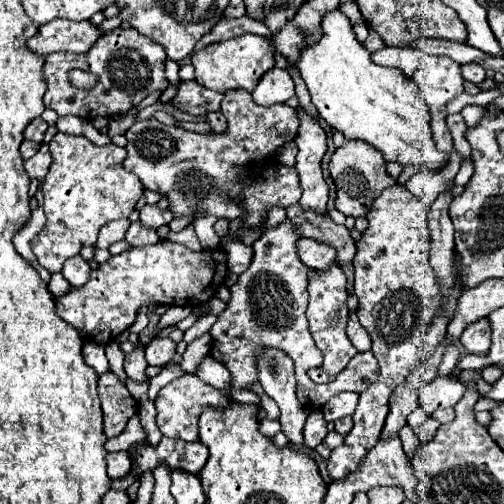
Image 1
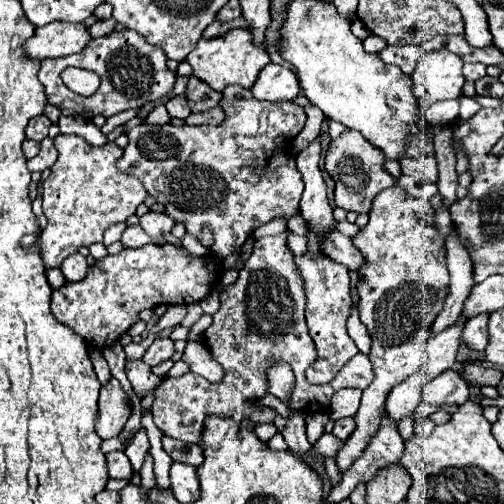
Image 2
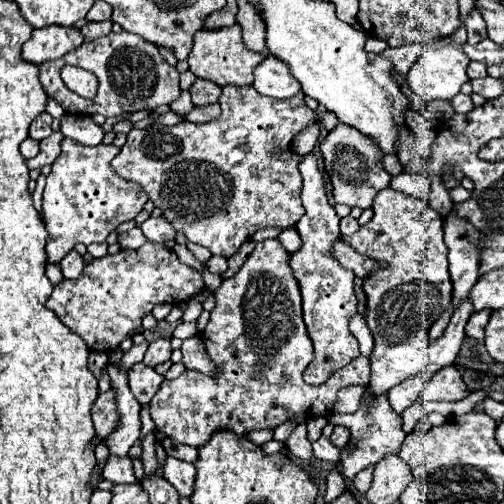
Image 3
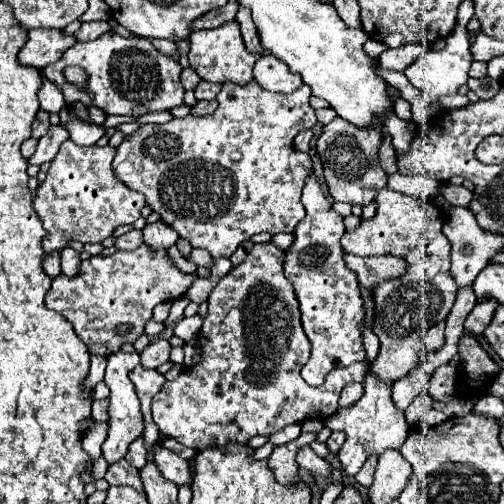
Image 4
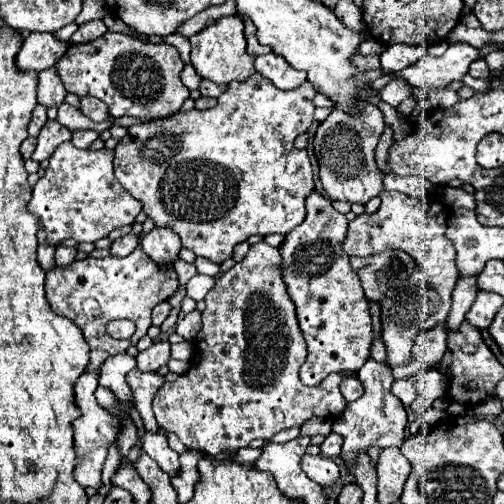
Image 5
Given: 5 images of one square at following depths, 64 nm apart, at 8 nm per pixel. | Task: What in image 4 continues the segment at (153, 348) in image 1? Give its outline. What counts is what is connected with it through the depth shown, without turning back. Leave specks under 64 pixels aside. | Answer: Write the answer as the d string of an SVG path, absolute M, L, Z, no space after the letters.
M154 340L154 342L150 342L146 348L144 348L144 352L140 354L140 364L144 366L144 368L150 368L150 370L154 370L154 368L158 368L160 364L164 364L164 362L168 362L170 360L170 344L168 344L168 340Z

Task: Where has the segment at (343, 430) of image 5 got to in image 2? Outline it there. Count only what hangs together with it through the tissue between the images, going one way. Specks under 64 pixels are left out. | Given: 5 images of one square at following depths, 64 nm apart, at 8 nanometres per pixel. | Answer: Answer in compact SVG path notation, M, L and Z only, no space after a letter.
M382 414L376 434L370 438L370 444L360 458L342 474L342 482L332 488L328 502L340 502L350 496L358 482L370 482L376 472L388 464L400 464L400 452L404 450L404 438L398 432L398 422Z

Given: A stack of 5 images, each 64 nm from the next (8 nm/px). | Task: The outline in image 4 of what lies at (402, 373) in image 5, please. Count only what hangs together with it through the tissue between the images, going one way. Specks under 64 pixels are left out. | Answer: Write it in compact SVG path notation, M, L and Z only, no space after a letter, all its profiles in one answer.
M444 322L428 328L428 330L422 334L422 340L424 340L424 354L438 352L438 350L444 346Z

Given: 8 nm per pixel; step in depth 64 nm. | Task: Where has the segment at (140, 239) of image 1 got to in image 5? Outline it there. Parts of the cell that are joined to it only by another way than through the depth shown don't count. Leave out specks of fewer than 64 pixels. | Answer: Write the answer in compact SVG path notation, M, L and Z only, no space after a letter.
M128 234L128 236L122 236L122 238L118 238L118 240L112 242L112 246L110 246L110 256L120 256L120 258L124 258L124 256L128 256L134 248L138 248L138 236Z

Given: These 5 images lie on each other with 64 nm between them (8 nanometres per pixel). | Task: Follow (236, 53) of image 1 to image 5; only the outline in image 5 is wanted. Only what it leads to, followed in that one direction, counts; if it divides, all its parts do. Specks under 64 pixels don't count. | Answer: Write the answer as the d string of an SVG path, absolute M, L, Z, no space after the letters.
M224 16L206 26L190 38L190 46L192 66L202 78L208 78L216 84L230 84L232 80L246 80L250 74L254 74L254 58L246 52L244 22L238 16Z

